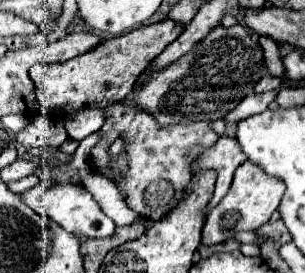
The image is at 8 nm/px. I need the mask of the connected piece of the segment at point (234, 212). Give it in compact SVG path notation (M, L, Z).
M244 162L234 174L230 192L206 216L206 224L202 230L202 244L206 244L206 246L222 244L222 242L234 238L234 234L240 230L258 230L262 224L266 224L270 220L272 212L278 208L282 194L284 194L282 180L268 176L262 168L258 168L252 162Z

